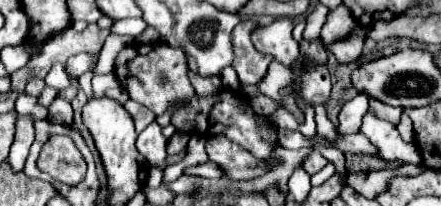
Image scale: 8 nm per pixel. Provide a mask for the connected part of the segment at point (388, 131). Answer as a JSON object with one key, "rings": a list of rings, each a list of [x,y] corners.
{"rings":[[[365,113],[363,125],[359,129],[377,149],[377,157],[383,161],[403,161],[403,163],[421,163],[421,151],[415,143],[405,143],[395,125],[373,117],[373,113]]]}

